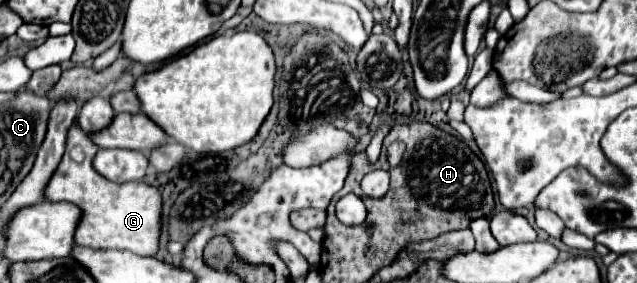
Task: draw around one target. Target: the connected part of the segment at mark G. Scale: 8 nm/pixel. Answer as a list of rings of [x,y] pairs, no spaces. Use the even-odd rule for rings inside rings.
[[[75,122],[67,136],[67,152],[51,176],[51,182],[47,186],[47,200],[59,202],[73,202],[83,210],[83,218],[79,222],[75,242],[85,248],[93,250],[129,250],[139,256],[155,256],[159,250],[159,236],[161,236],[161,206],[163,198],[161,192],[155,186],[149,186],[145,182],[125,182],[125,184],[113,184],[107,178],[103,178],[93,168],[93,156],[97,154],[97,144],[81,130],[81,126]],[[81,146],[83,148],[83,162],[75,162],[71,158],[71,148]]]

